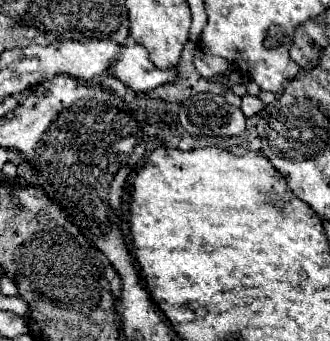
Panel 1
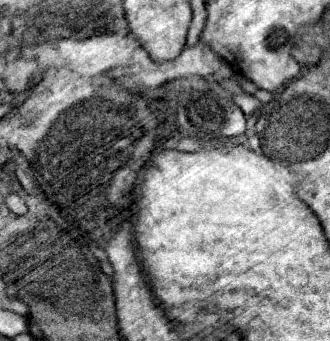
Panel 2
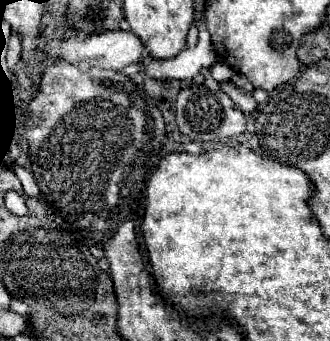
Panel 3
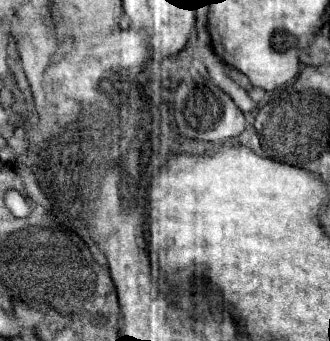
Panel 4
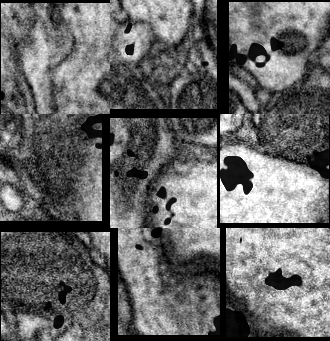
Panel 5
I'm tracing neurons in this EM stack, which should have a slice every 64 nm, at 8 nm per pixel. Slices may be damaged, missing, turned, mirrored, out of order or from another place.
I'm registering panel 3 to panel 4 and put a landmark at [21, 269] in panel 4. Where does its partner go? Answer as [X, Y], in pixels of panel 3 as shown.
[21, 269]

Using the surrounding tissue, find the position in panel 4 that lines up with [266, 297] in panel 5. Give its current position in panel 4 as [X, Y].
[261, 302]

